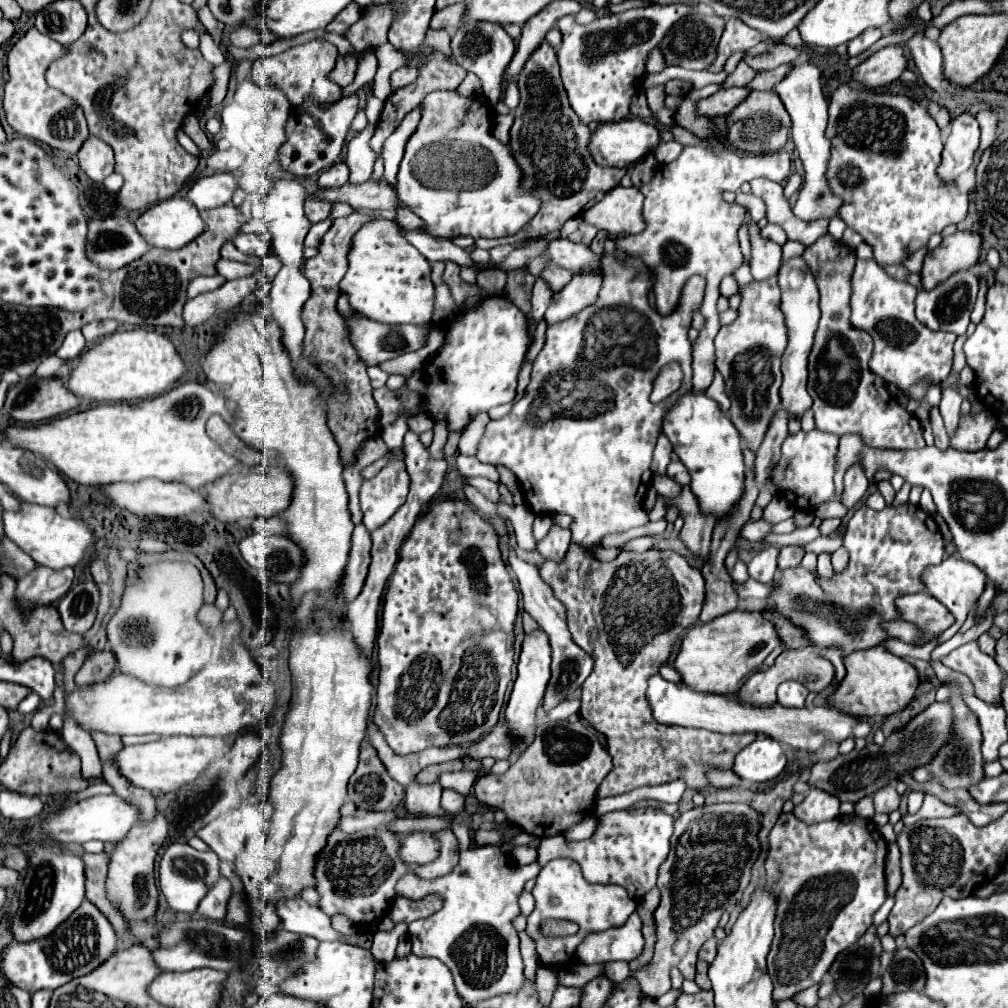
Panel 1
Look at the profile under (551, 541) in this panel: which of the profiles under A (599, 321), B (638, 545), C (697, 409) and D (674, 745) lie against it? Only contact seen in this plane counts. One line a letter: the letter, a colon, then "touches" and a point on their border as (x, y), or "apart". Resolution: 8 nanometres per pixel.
A: touches (571, 535)
B: apart
C: apart
D: touches (562, 558)

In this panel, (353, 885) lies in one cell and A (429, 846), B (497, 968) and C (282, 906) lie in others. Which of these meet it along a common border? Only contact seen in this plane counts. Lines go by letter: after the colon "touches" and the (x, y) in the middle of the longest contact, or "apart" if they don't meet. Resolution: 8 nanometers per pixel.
A: touches (418, 863)
B: touches (433, 877)
C: touches (324, 912)

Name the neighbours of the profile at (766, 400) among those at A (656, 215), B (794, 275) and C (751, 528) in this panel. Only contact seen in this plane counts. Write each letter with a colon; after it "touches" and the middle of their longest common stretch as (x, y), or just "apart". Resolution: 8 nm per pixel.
A: touches (715, 347)
B: touches (787, 340)
C: apart

